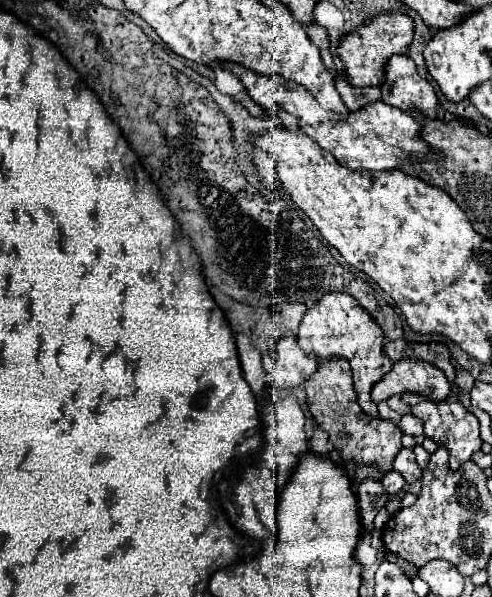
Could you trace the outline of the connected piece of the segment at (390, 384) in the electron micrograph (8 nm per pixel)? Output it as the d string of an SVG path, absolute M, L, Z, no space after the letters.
M401 359L401 363L395 363L393 369L373 385L371 399L379 403L405 391L421 393L433 401L443 401L451 393L445 373L441 373L437 367L431 363L421 363L419 359Z

